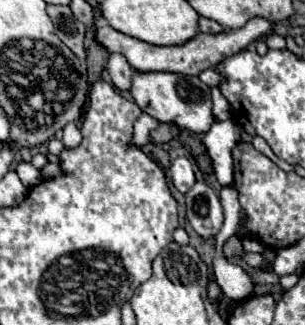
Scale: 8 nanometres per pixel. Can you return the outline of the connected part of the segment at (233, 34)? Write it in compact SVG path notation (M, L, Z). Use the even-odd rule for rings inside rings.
M253 17L251 21L247 21L243 27L239 29L229 29L217 35L211 33L197 33L193 39L185 41L183 45L171 45L171 47L161 47L161 45L151 45L145 43L141 39L123 35L119 31L115 31L113 27L109 27L107 23L101 23L97 27L97 41L109 51L109 53L123 53L129 61L129 65L135 71L171 71L171 73L183 73L183 75L199 75L201 71L217 65L221 59L249 47L255 39L267 35L273 31L273 23L267 21L265 17Z

